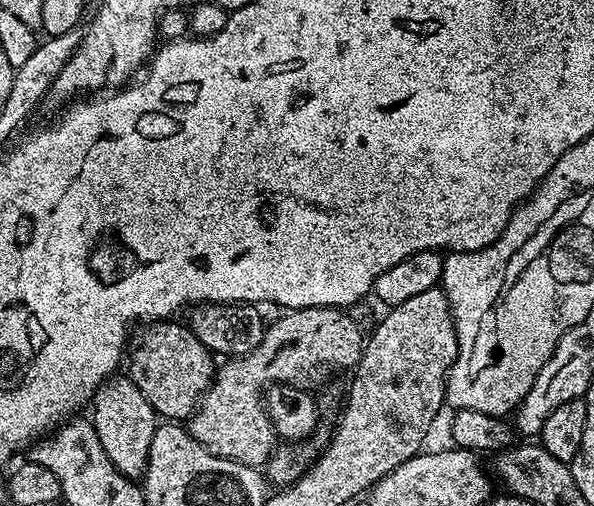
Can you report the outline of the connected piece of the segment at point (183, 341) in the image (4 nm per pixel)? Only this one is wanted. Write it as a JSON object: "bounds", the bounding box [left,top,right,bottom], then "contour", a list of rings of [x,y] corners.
{"bounds":[126,322,217,422],"contour":[[[148,322],[131,333],[126,372],[134,386],[146,394],[146,402],[150,402],[157,417],[168,422],[184,422],[196,411],[204,391],[212,385],[217,365],[212,364],[213,353],[198,342],[191,327],[172,323],[176,322]]]}

